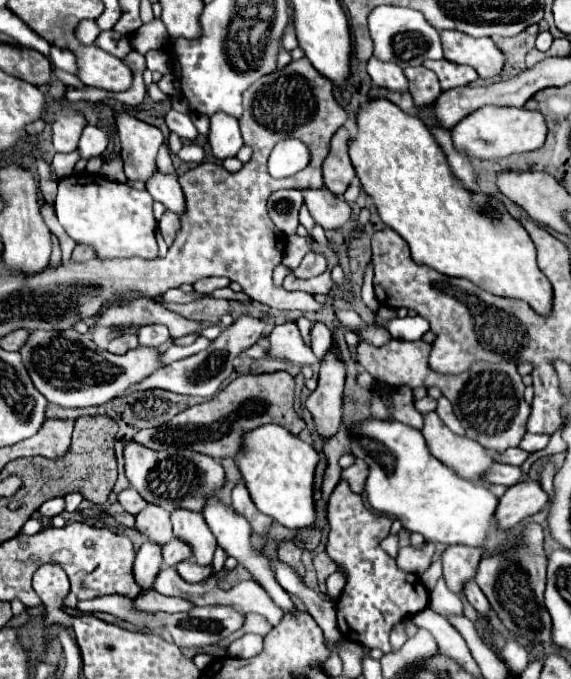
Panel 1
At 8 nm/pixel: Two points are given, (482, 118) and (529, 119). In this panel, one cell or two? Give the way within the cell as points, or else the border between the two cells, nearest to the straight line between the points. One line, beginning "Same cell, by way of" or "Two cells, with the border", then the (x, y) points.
Same cell, by way of (494, 127)

